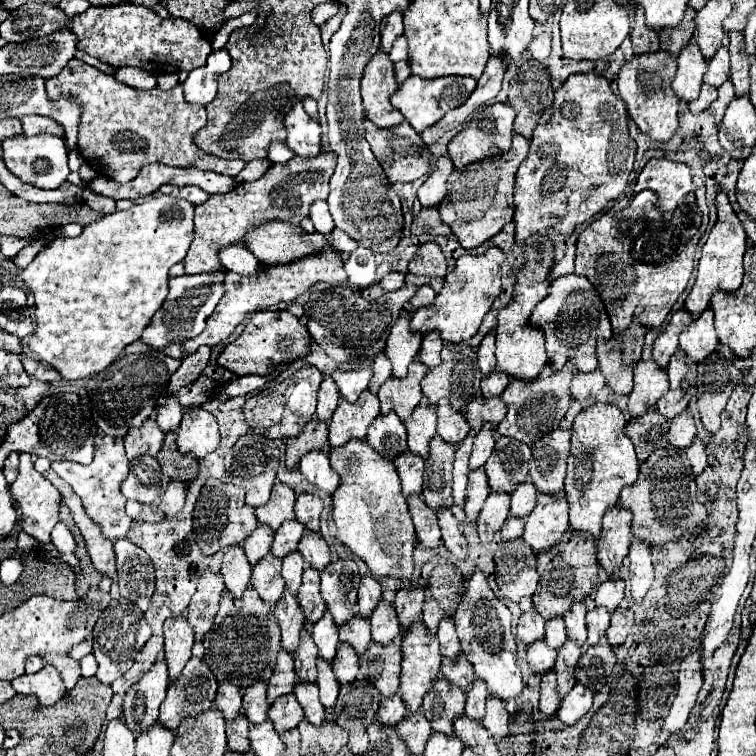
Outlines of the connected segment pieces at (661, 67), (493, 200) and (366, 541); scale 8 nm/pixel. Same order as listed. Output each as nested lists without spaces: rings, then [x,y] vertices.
[[[668,51],[634,55],[630,61],[624,63],[624,67],[618,73],[618,91],[628,105],[628,113],[632,115],[642,133],[658,141],[668,141],[678,129],[678,97],[672,89],[674,73],[676,57]]]
[[[522,135],[512,137],[512,147],[508,153],[488,157],[476,163],[470,163],[462,169],[454,169],[448,177],[448,193],[438,205],[442,221],[452,229],[456,235],[460,247],[464,249],[474,249],[500,233],[500,229],[512,221],[514,215],[514,201],[512,201],[512,191],[514,191],[514,179],[520,163],[528,155],[530,141]]]
[[[352,439],[342,447],[330,449],[328,457],[330,457],[332,469],[340,475],[340,485],[332,495],[338,541],[350,547],[354,555],[364,559],[374,577],[394,575],[396,579],[410,579],[414,571],[412,551],[414,551],[416,533],[414,533],[412,517],[406,505],[406,497],[402,495],[402,487],[400,487],[400,479],[398,479],[394,463],[384,459],[378,451],[374,451],[366,439]]]

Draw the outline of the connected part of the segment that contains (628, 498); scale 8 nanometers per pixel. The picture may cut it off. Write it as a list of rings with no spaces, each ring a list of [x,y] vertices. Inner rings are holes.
[[[666,445],[656,449],[648,461],[640,465],[640,475],[634,485],[620,493],[620,503],[632,511],[632,533],[652,545],[662,545],[684,535],[684,531],[700,525],[706,519],[706,507],[696,499],[696,477],[686,457],[686,449]]]

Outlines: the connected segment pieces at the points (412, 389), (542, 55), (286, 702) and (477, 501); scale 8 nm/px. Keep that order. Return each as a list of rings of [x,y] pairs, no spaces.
[[[414,359],[408,367],[408,375],[404,379],[390,377],[378,391],[378,399],[382,405],[382,413],[386,415],[388,411],[396,411],[400,419],[408,419],[408,415],[414,411],[414,407],[422,399],[420,391],[420,381],[426,375],[428,367]]]
[[[536,35],[536,37],[532,39],[532,43],[530,43],[530,53],[532,53],[532,57],[534,57],[536,61],[544,63],[544,61],[548,59],[548,55],[550,55],[550,37],[546,37],[546,35]]]
[[[288,693],[288,695],[278,697],[278,699],[270,705],[268,717],[270,717],[270,721],[274,723],[274,729],[278,731],[278,735],[282,735],[282,733],[286,733],[286,731],[298,727],[300,719],[302,719],[304,715],[302,715],[302,707],[300,707],[296,695],[294,695],[294,693]]]
[[[484,467],[470,471],[468,481],[470,483],[468,483],[468,489],[466,489],[464,513],[466,513],[466,519],[474,521],[478,517],[478,513],[482,511],[482,505],[484,505],[488,493],[490,493],[490,485],[488,485],[488,477],[486,477]]]

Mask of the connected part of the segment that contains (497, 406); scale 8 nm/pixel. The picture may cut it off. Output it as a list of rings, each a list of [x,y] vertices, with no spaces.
[[[478,395],[476,399],[472,399],[466,407],[466,419],[472,425],[472,431],[480,431],[480,427],[484,423],[492,423],[494,427],[504,419],[506,415],[506,403],[502,401],[502,397],[494,397],[494,399],[484,399],[482,395]]]

